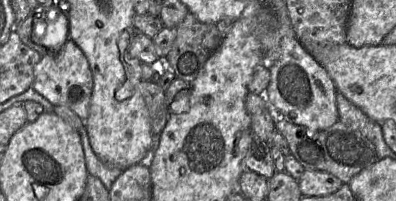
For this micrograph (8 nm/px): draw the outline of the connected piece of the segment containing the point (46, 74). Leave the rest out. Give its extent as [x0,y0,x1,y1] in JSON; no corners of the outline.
[32,40,93,121]

